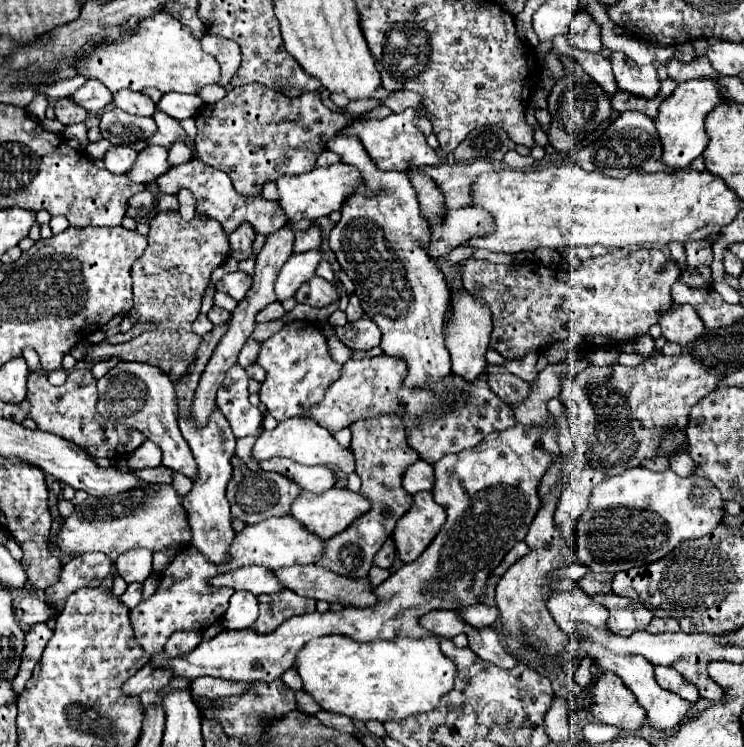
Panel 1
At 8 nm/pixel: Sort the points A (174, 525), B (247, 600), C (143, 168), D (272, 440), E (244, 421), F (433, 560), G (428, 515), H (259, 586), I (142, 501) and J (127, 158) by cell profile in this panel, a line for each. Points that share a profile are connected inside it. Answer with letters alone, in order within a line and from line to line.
A I
B
C
D
E
F
G
H
J

